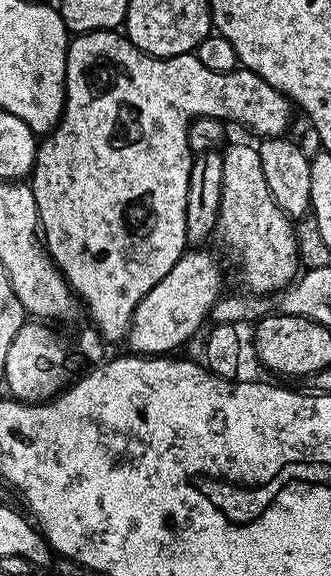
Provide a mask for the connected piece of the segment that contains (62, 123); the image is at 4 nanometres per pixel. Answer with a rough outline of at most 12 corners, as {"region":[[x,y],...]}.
{"region":[[69,42],[30,186],[97,331],[188,247],[193,119],[280,137],[252,71]]}

